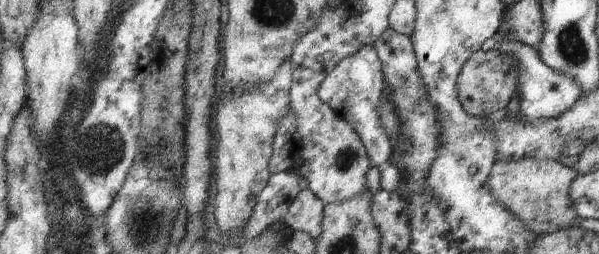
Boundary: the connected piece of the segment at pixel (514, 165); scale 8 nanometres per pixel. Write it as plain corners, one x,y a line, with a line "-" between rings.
523,158
517,161
495,161
488,178
488,188
494,198
515,217
518,217
524,226
534,235
540,236
567,226
574,227
577,214
574,212
568,194
568,187
575,177
575,170
570,163
562,161
532,160

